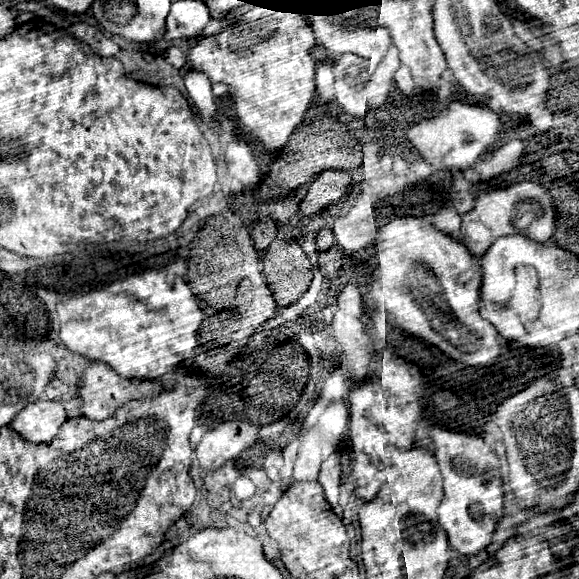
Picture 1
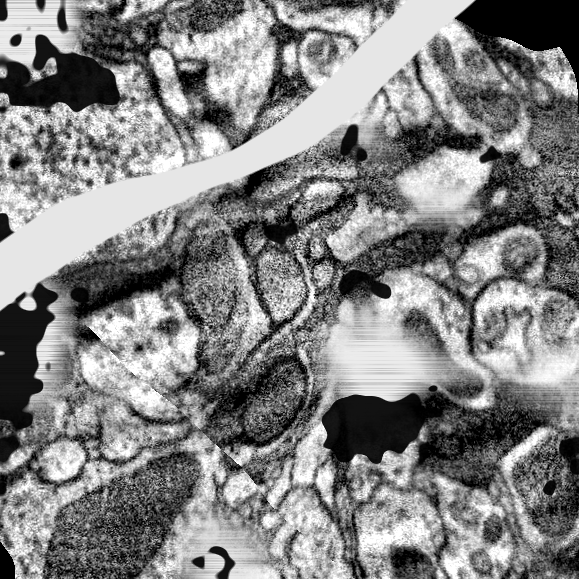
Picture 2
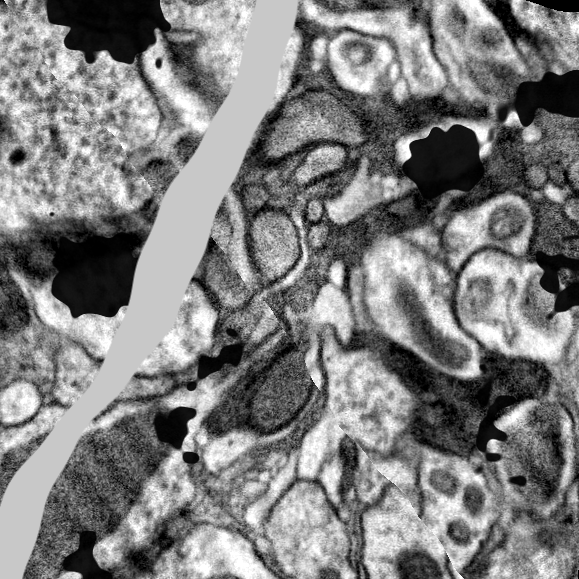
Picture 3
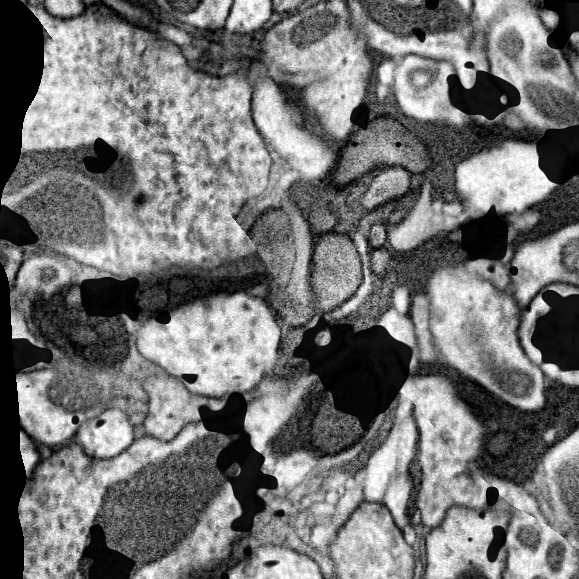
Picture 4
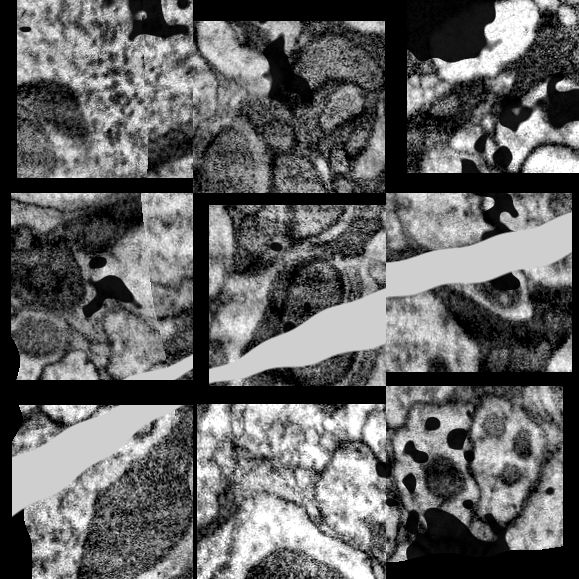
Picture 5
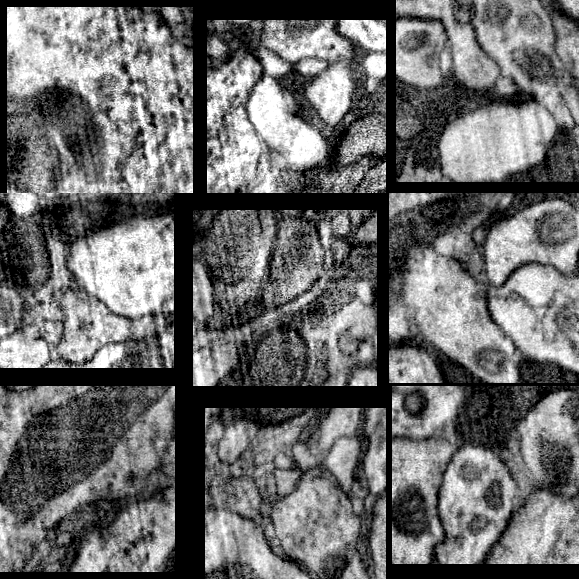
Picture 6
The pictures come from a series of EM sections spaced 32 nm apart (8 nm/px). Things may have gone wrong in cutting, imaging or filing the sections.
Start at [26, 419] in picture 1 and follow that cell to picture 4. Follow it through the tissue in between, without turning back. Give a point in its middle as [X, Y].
[109, 435]

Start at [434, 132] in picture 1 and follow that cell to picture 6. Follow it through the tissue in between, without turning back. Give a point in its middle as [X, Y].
[489, 145]

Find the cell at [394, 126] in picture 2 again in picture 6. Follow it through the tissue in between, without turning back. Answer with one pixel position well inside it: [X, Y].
[416, 63]

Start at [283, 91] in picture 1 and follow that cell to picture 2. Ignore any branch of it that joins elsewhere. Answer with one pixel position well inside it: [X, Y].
[231, 30]

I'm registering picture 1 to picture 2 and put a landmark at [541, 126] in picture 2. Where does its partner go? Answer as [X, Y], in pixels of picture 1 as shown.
[553, 85]

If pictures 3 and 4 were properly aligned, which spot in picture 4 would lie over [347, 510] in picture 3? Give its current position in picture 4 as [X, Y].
[413, 533]

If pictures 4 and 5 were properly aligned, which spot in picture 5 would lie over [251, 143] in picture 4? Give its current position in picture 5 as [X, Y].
[197, 68]

